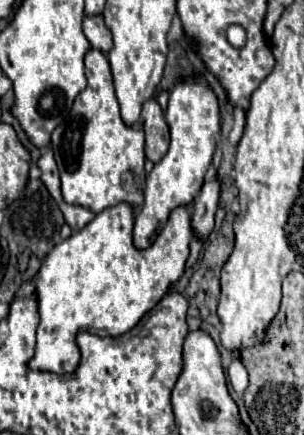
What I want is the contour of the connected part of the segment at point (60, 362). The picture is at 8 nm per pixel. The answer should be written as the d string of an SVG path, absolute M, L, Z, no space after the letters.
M119 203L115 207L103 209L89 225L81 231L75 231L69 239L61 241L53 247L51 255L45 257L39 279L35 281L35 289L39 295L39 327L37 327L37 347L35 355L29 361L29 367L37 371L51 371L51 373L69 373L75 371L79 363L79 351L75 343L75 335L81 331L89 331L101 337L115 337L121 335L137 325L137 321L151 311L163 295L169 291L173 283L177 283L185 271L185 263L189 259L189 243L193 239L193 225L191 225L191 207L177 207L171 215L157 239L147 249L137 249L133 245L133 205Z

